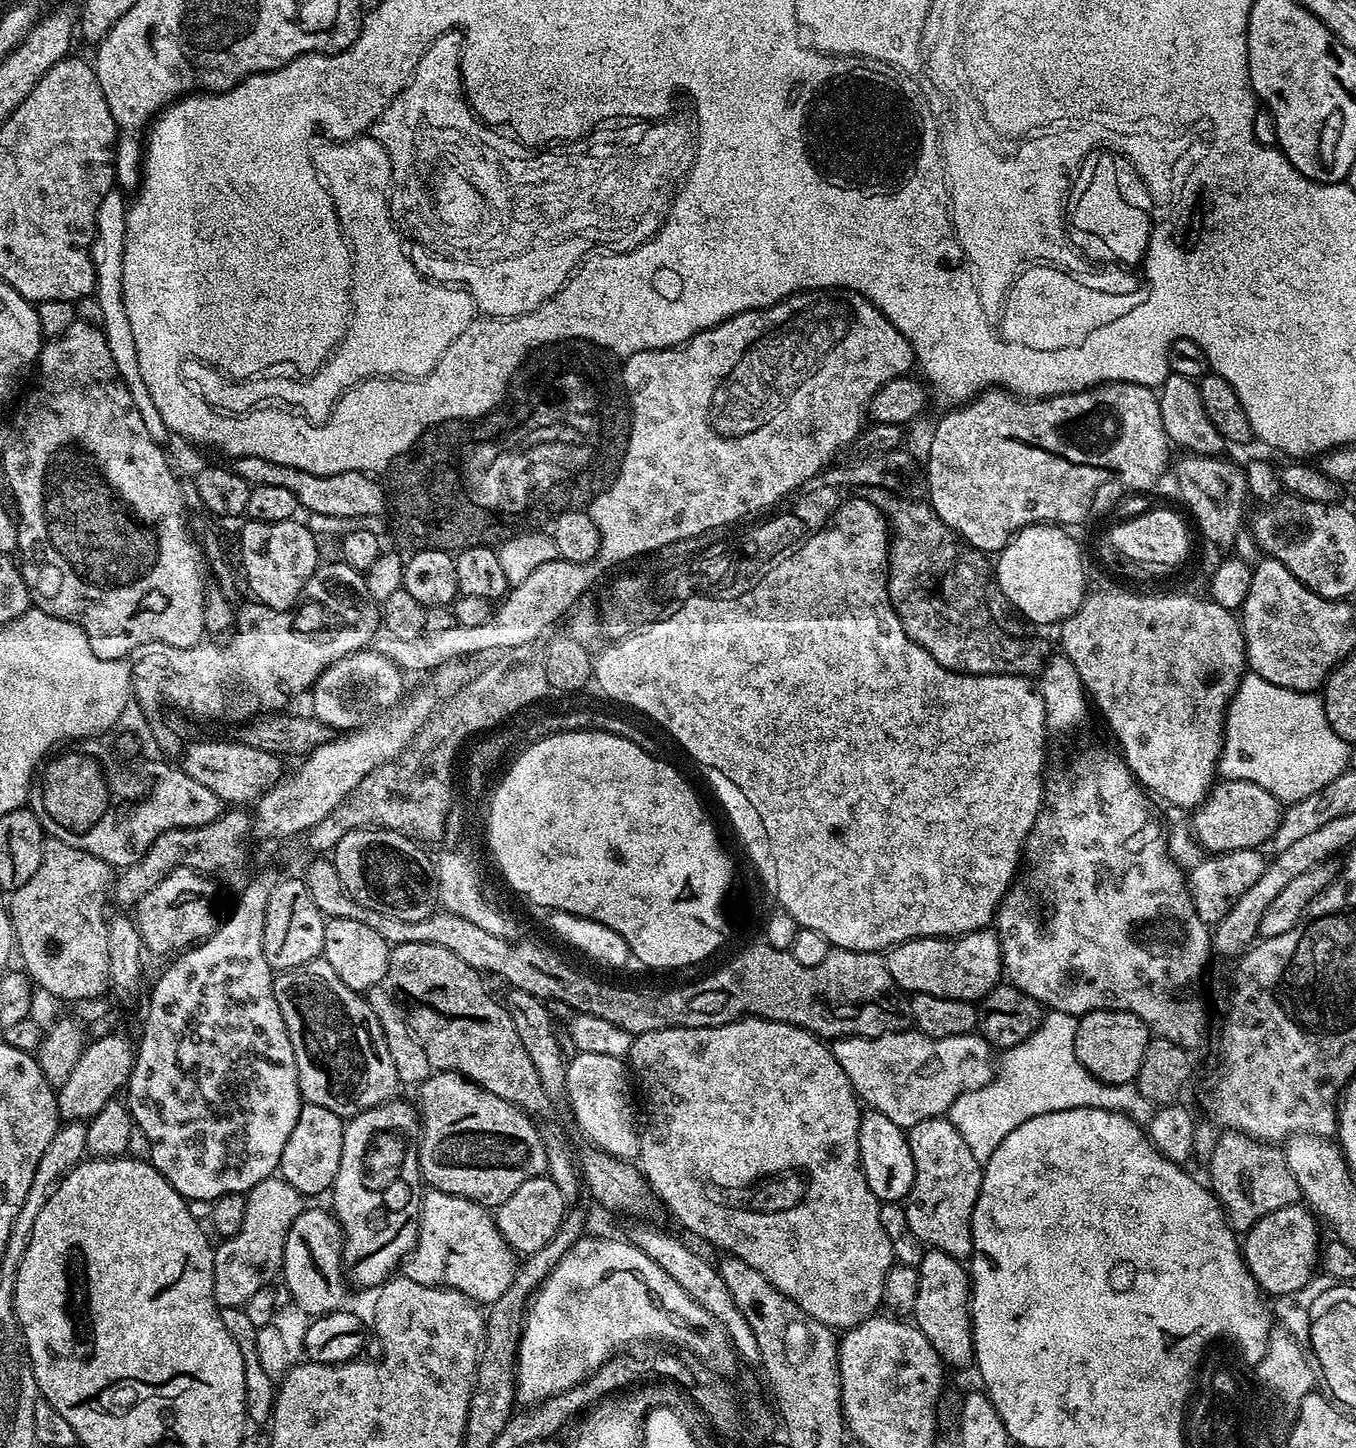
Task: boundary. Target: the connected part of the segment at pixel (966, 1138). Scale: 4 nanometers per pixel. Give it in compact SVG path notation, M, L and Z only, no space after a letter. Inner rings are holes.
M1049 1011L1039 1026L1018 1046L1007 1049L998 1060L998 1074L978 1090L964 1092L948 1107L947 1119L962 1134L962 1142L970 1146L970 1154L981 1166L1002 1146L1010 1130L1018 1130L1022 1122L1042 1114L1061 1112L1067 1108L1101 1108L1123 1112L1141 1126L1147 1125L1154 1106L1131 1084L1104 1084L1094 1078L1078 1062L1074 1046L1077 1017L1069 1012ZM1049 1015L1049 1016L1048 1016Z

